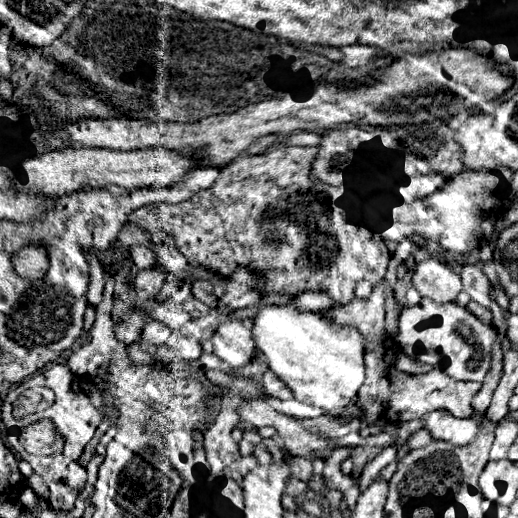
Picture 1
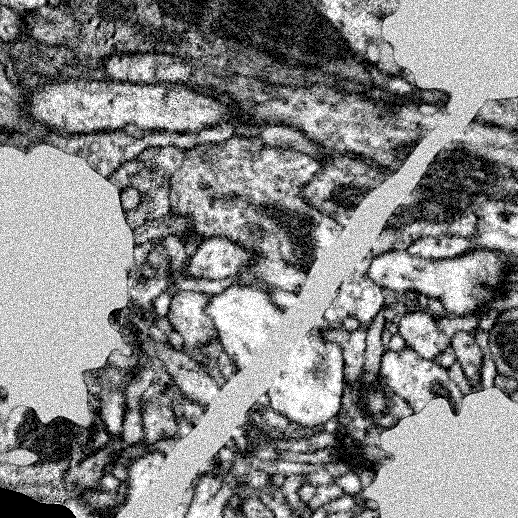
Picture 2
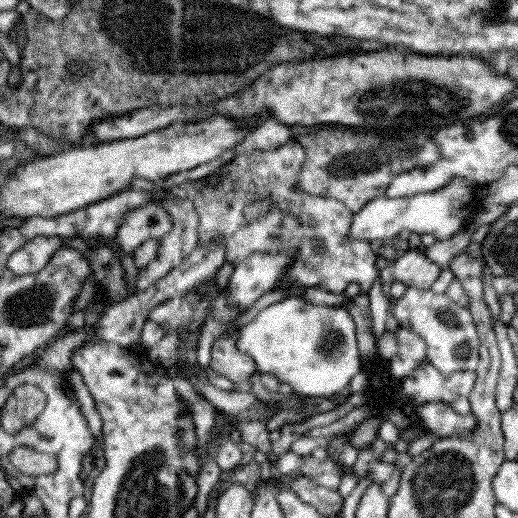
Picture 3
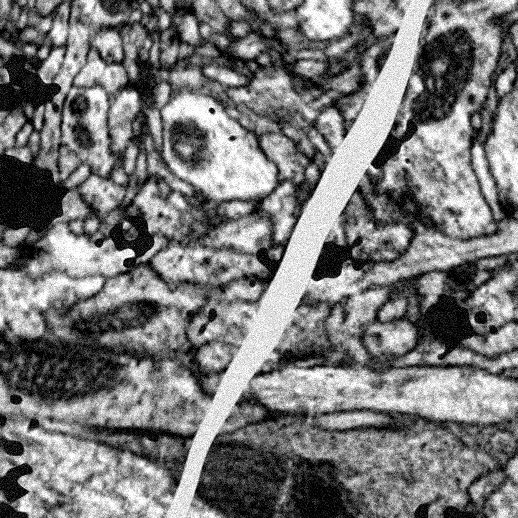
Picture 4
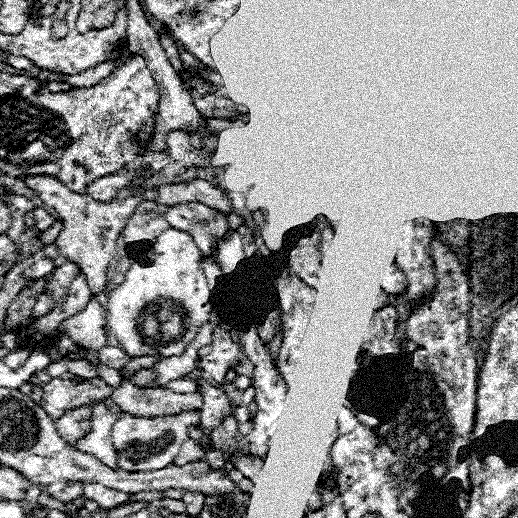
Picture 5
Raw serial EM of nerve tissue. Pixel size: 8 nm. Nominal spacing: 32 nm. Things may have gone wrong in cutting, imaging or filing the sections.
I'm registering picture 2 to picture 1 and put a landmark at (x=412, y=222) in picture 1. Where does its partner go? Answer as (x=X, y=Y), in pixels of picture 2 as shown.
(x=417, y=278)

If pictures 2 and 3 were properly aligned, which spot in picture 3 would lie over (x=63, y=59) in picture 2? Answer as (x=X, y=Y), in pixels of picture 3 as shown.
(x=36, y=139)

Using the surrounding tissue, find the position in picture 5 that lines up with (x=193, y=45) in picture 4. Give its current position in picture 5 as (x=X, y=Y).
(x=56, y=322)

